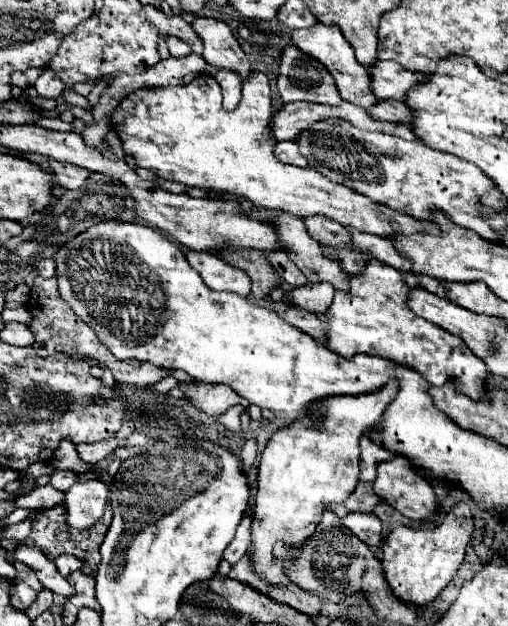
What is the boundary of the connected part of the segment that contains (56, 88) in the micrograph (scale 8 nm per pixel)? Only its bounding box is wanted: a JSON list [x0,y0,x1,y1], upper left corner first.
[35,66,65,98]

